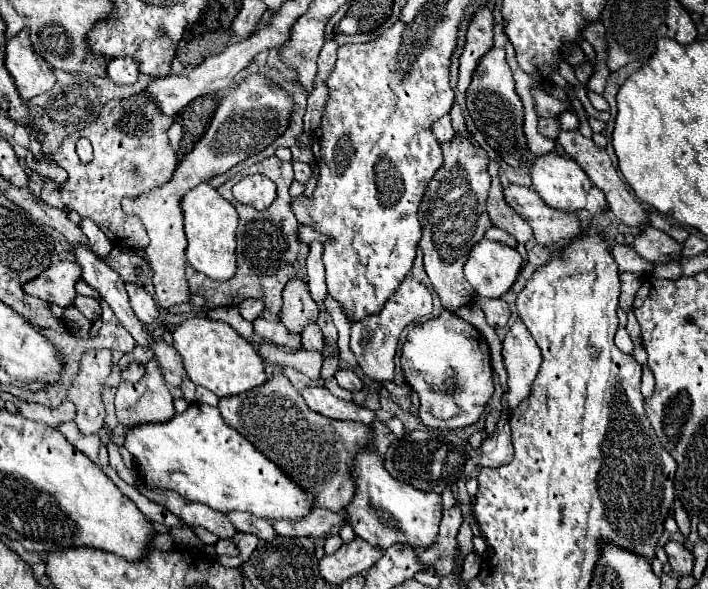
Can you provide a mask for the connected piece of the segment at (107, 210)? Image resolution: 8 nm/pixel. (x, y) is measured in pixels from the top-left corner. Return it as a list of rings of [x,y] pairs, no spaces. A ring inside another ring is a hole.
[[[137,92],[125,100],[111,100],[105,104],[91,126],[67,136],[59,152],[51,156],[51,160],[69,174],[69,180],[59,188],[65,208],[91,218],[107,234],[113,246],[119,244],[125,248],[131,246],[131,250],[143,250],[149,244],[145,226],[137,216],[125,216],[121,200],[125,196],[137,198],[161,188],[173,178],[173,172],[179,166],[179,156],[169,144],[169,128],[171,124],[167,124],[167,114],[159,110],[157,102],[147,92]],[[81,136],[87,136],[93,144],[91,164],[83,164],[75,152],[75,144]]]

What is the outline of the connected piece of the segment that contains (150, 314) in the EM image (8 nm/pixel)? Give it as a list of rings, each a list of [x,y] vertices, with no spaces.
[[[127,284],[127,294],[131,300],[131,306],[141,322],[145,324],[157,324],[161,318],[157,302],[151,298],[151,294],[145,288],[139,288],[135,284]]]

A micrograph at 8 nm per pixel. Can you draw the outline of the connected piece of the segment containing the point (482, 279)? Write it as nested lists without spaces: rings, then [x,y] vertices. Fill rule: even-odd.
[[[481,240],[473,246],[465,264],[465,278],[477,296],[501,298],[515,282],[521,270],[521,254],[501,242]]]

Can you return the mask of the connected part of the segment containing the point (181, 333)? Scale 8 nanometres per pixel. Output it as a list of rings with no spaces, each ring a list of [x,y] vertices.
[[[191,316],[173,330],[173,346],[181,354],[189,380],[195,386],[203,386],[215,392],[219,398],[235,396],[261,386],[265,376],[263,358],[257,354],[255,346],[235,332],[233,326],[221,320],[209,320],[205,316]]]

